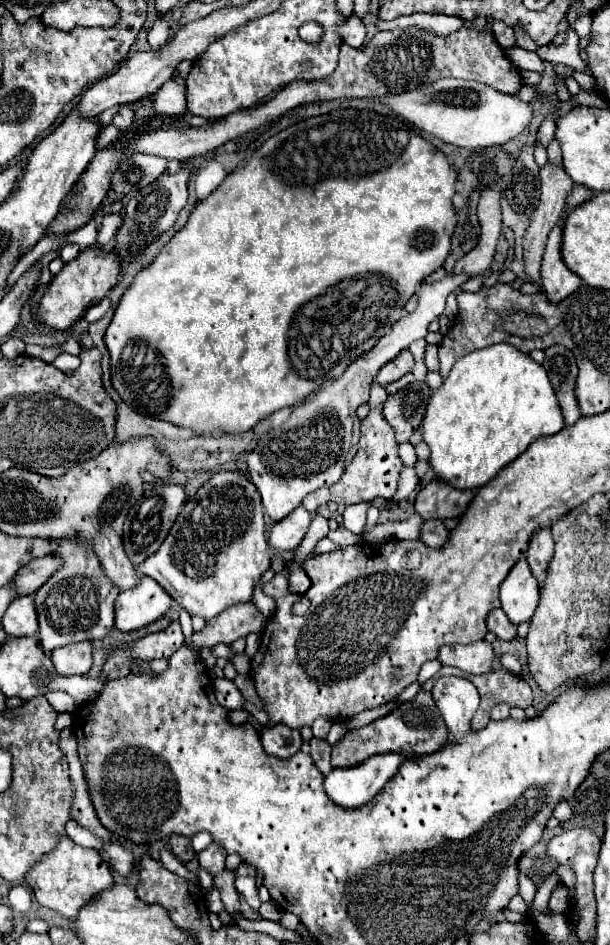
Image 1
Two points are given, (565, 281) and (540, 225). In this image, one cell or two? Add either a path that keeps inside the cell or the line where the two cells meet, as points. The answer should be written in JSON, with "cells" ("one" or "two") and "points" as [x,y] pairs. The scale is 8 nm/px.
{"cells":"two","points":[[541,284],[541,265],[546,242],[550,232],[562,220]]}

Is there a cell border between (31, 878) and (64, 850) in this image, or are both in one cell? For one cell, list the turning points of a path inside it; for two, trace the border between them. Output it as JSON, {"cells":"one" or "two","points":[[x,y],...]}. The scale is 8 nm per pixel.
{"cells":"one","points":[[49,863]]}

